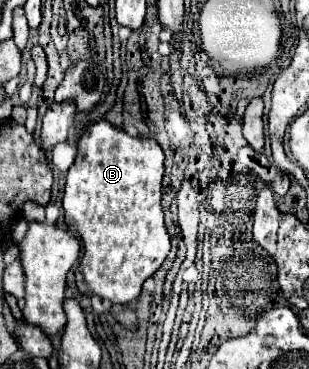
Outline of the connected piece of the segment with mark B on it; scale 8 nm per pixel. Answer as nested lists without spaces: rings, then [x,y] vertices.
[[[97,121],[77,141],[77,157],[67,171],[63,191],[65,225],[79,233],[83,241],[83,257],[75,269],[75,283],[81,293],[99,295],[113,303],[129,303],[141,293],[141,285],[167,259],[171,241],[163,223],[161,209],[163,151],[151,137],[131,137],[113,127],[109,121]]]

